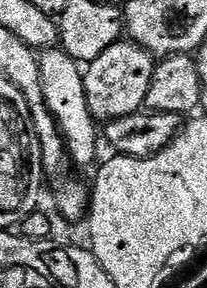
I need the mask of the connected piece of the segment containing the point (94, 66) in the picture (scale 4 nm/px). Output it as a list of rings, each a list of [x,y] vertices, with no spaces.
[[[128,39],[115,42],[111,47],[107,47],[107,51],[103,51],[103,55],[99,55],[99,59],[88,62],[83,76],[87,91],[87,107],[93,120],[108,123],[142,112],[145,109],[147,91],[151,87],[154,68],[153,54]]]

